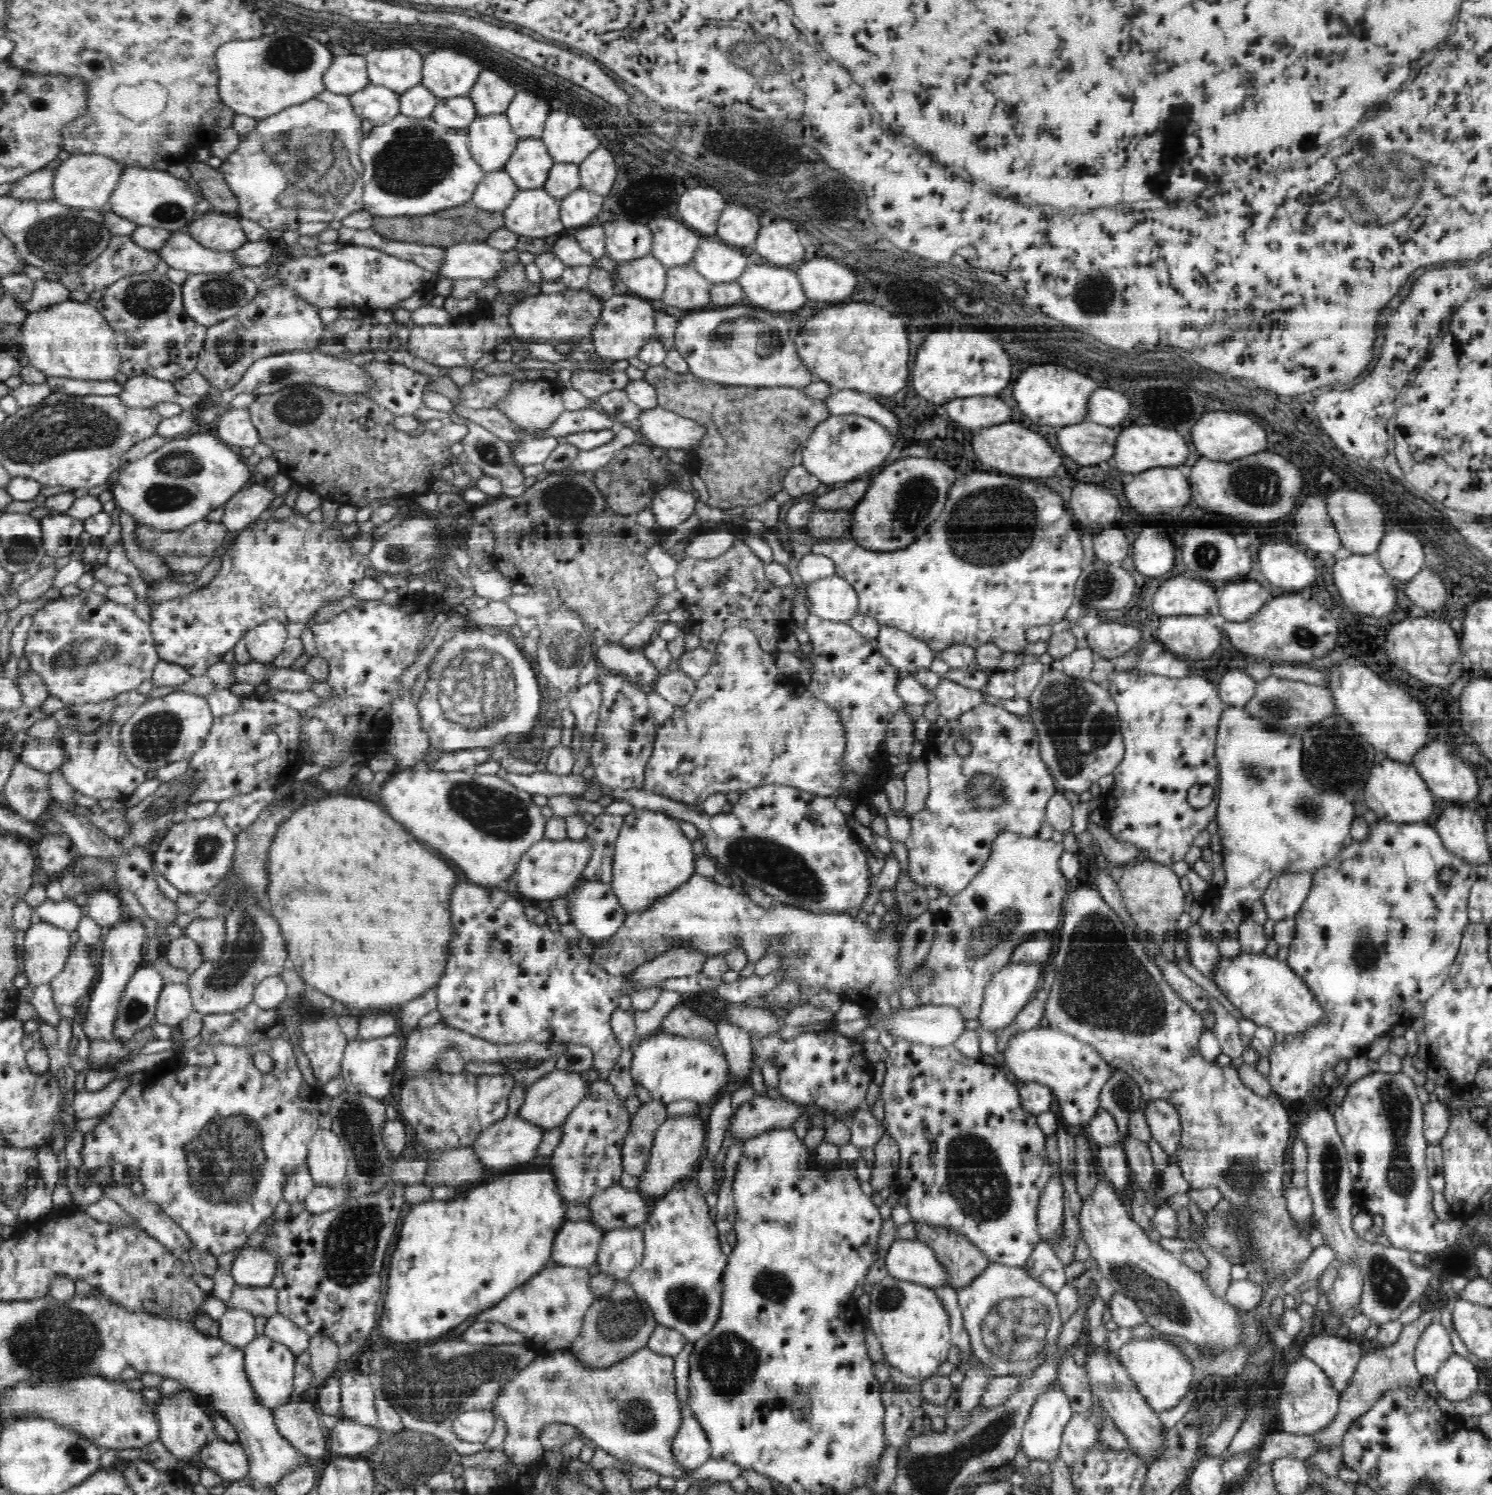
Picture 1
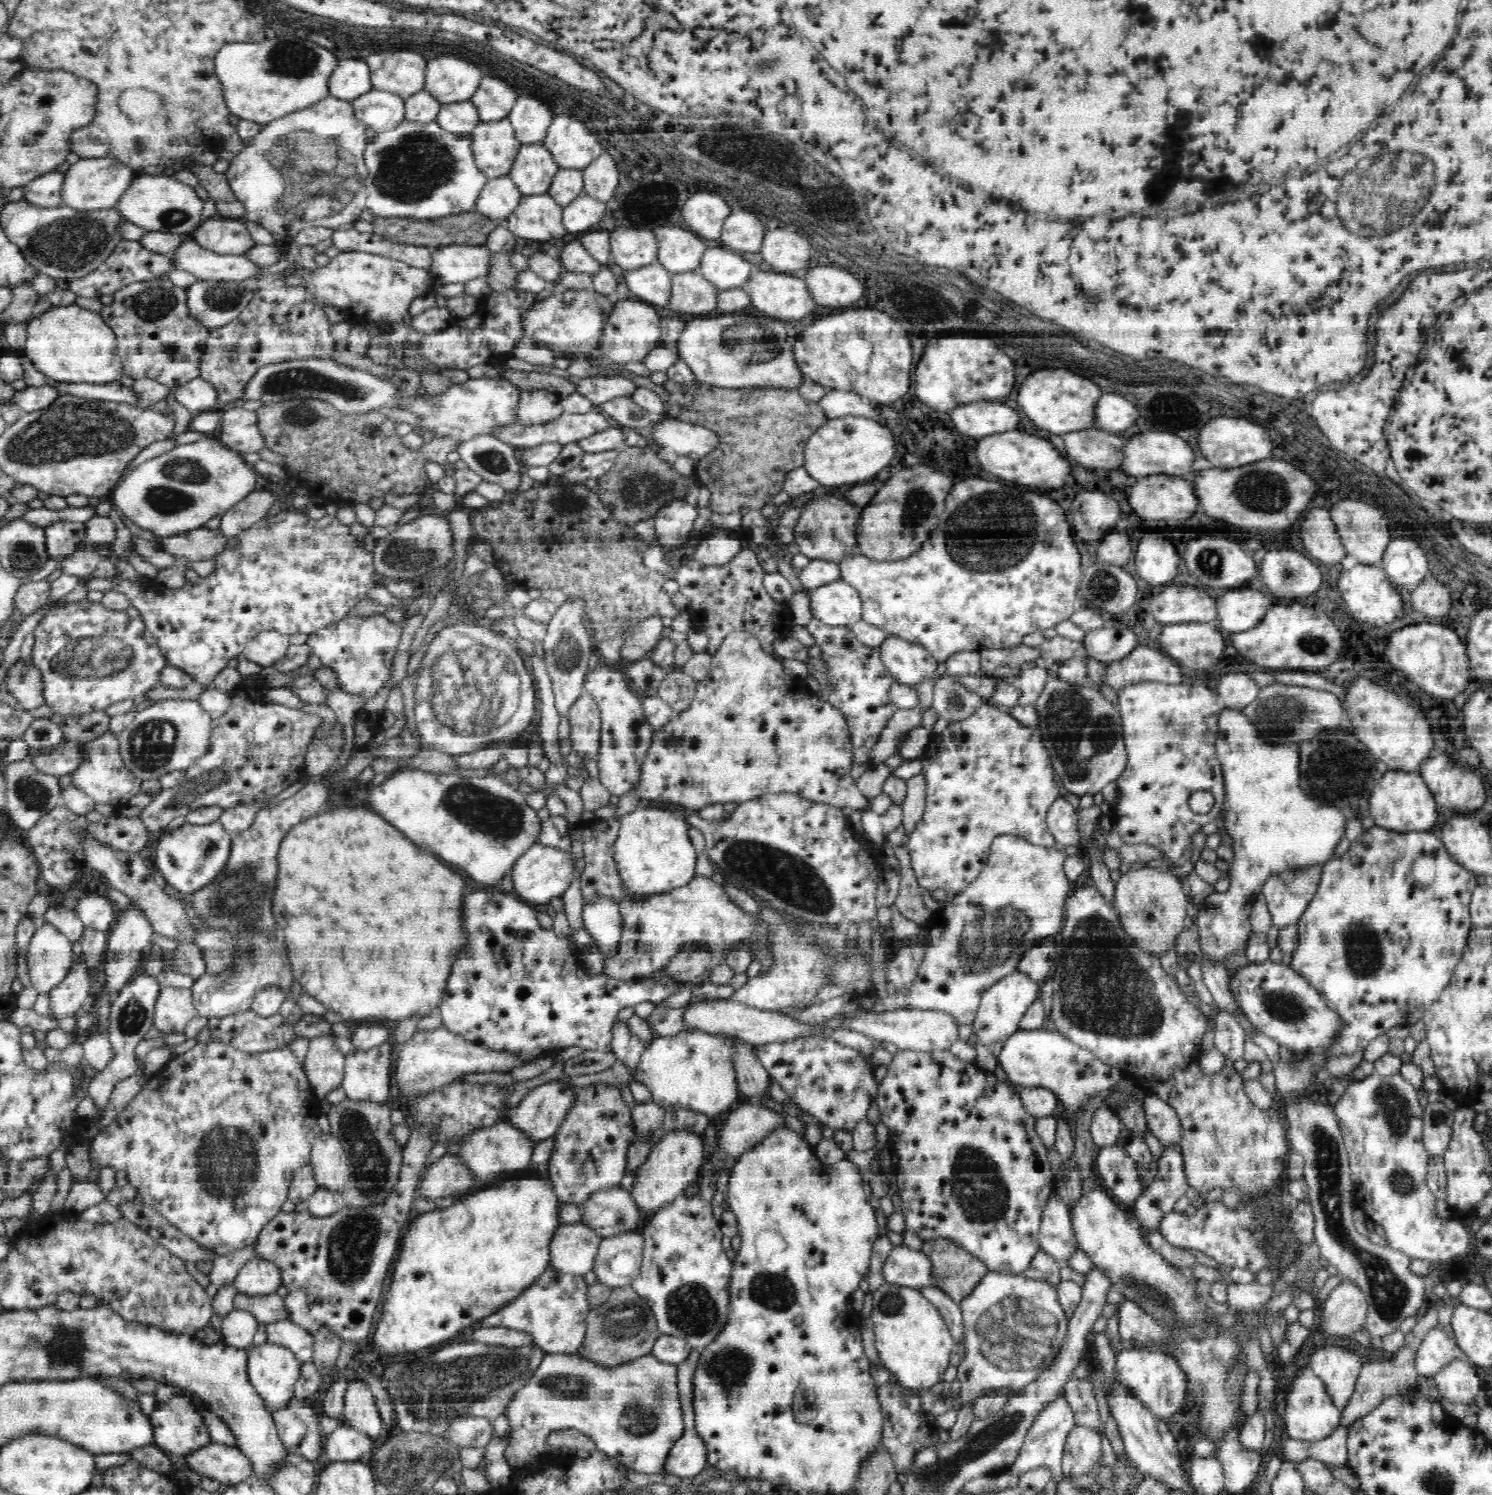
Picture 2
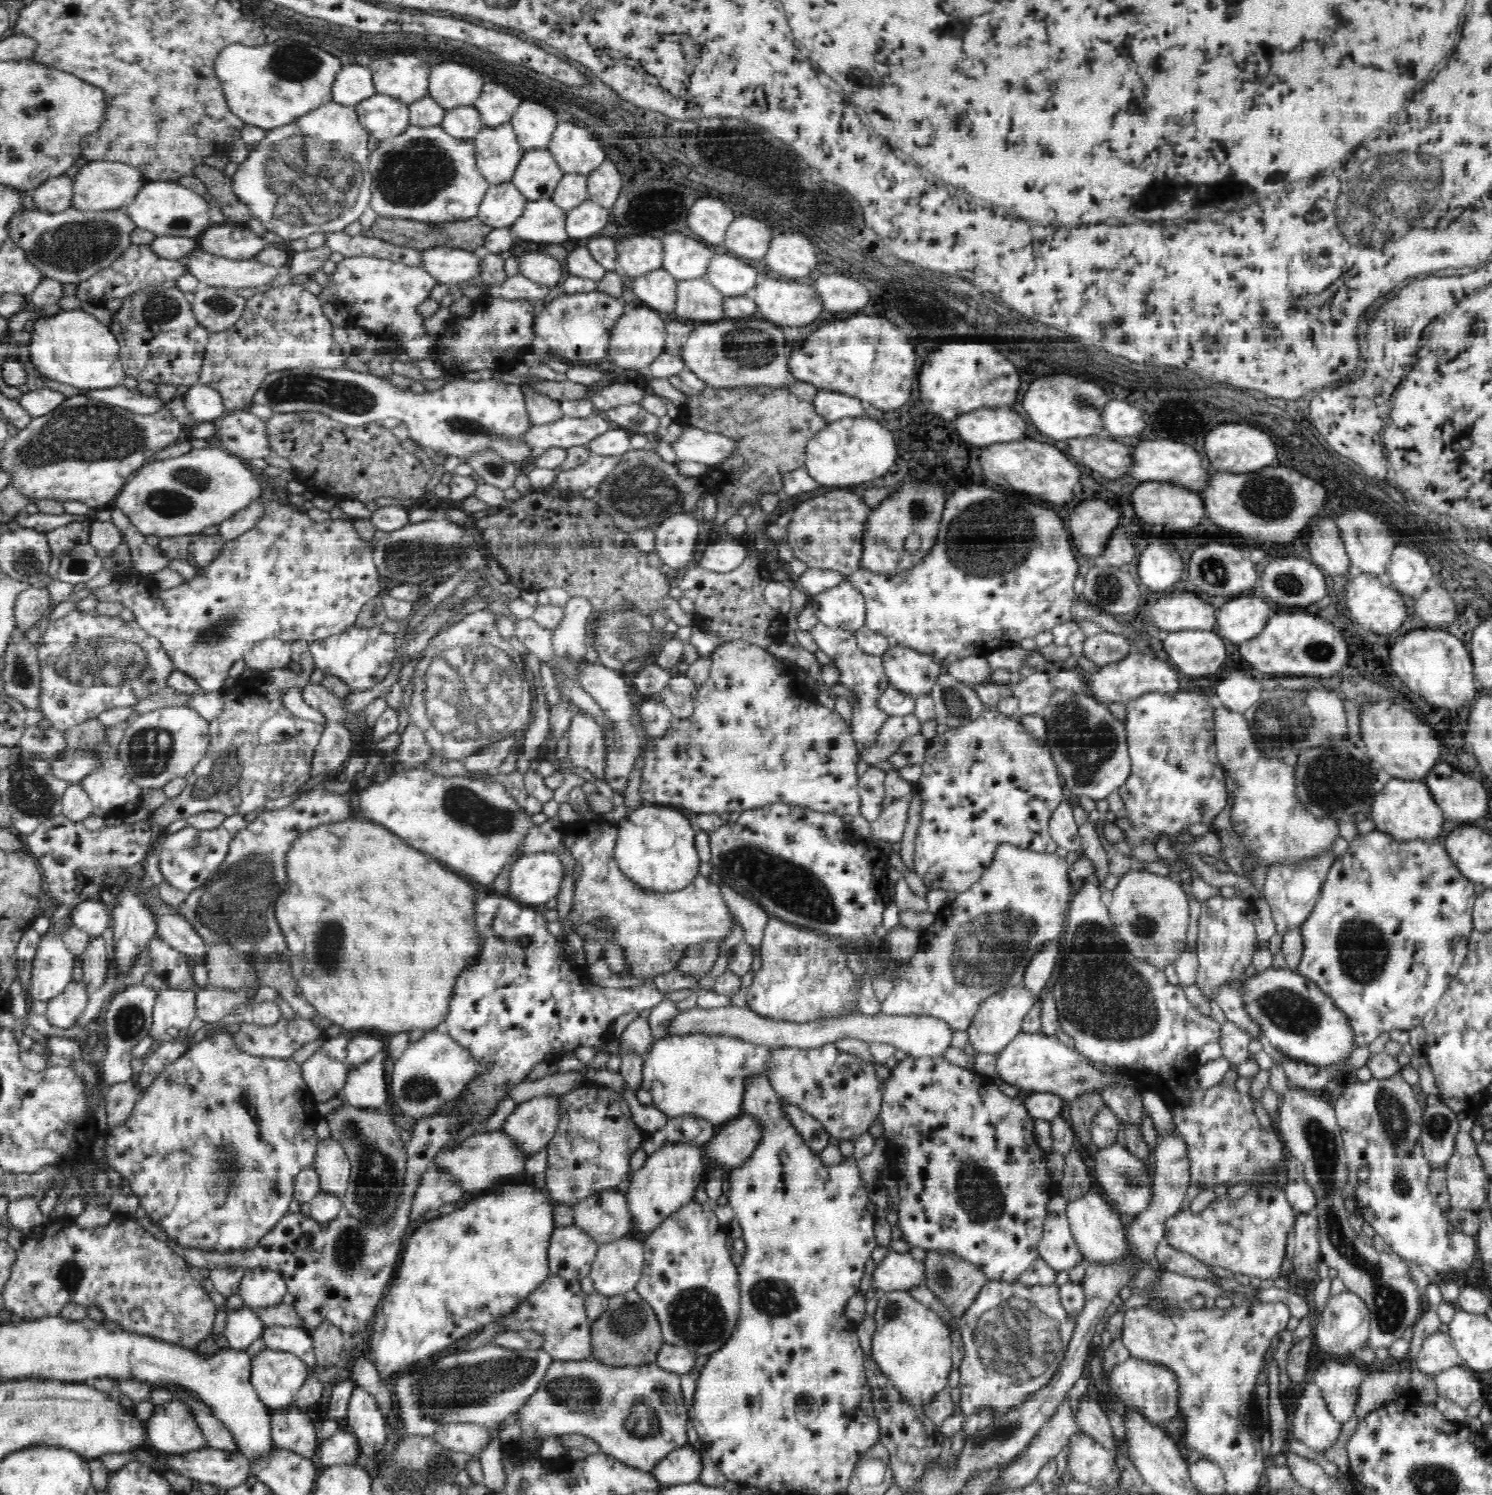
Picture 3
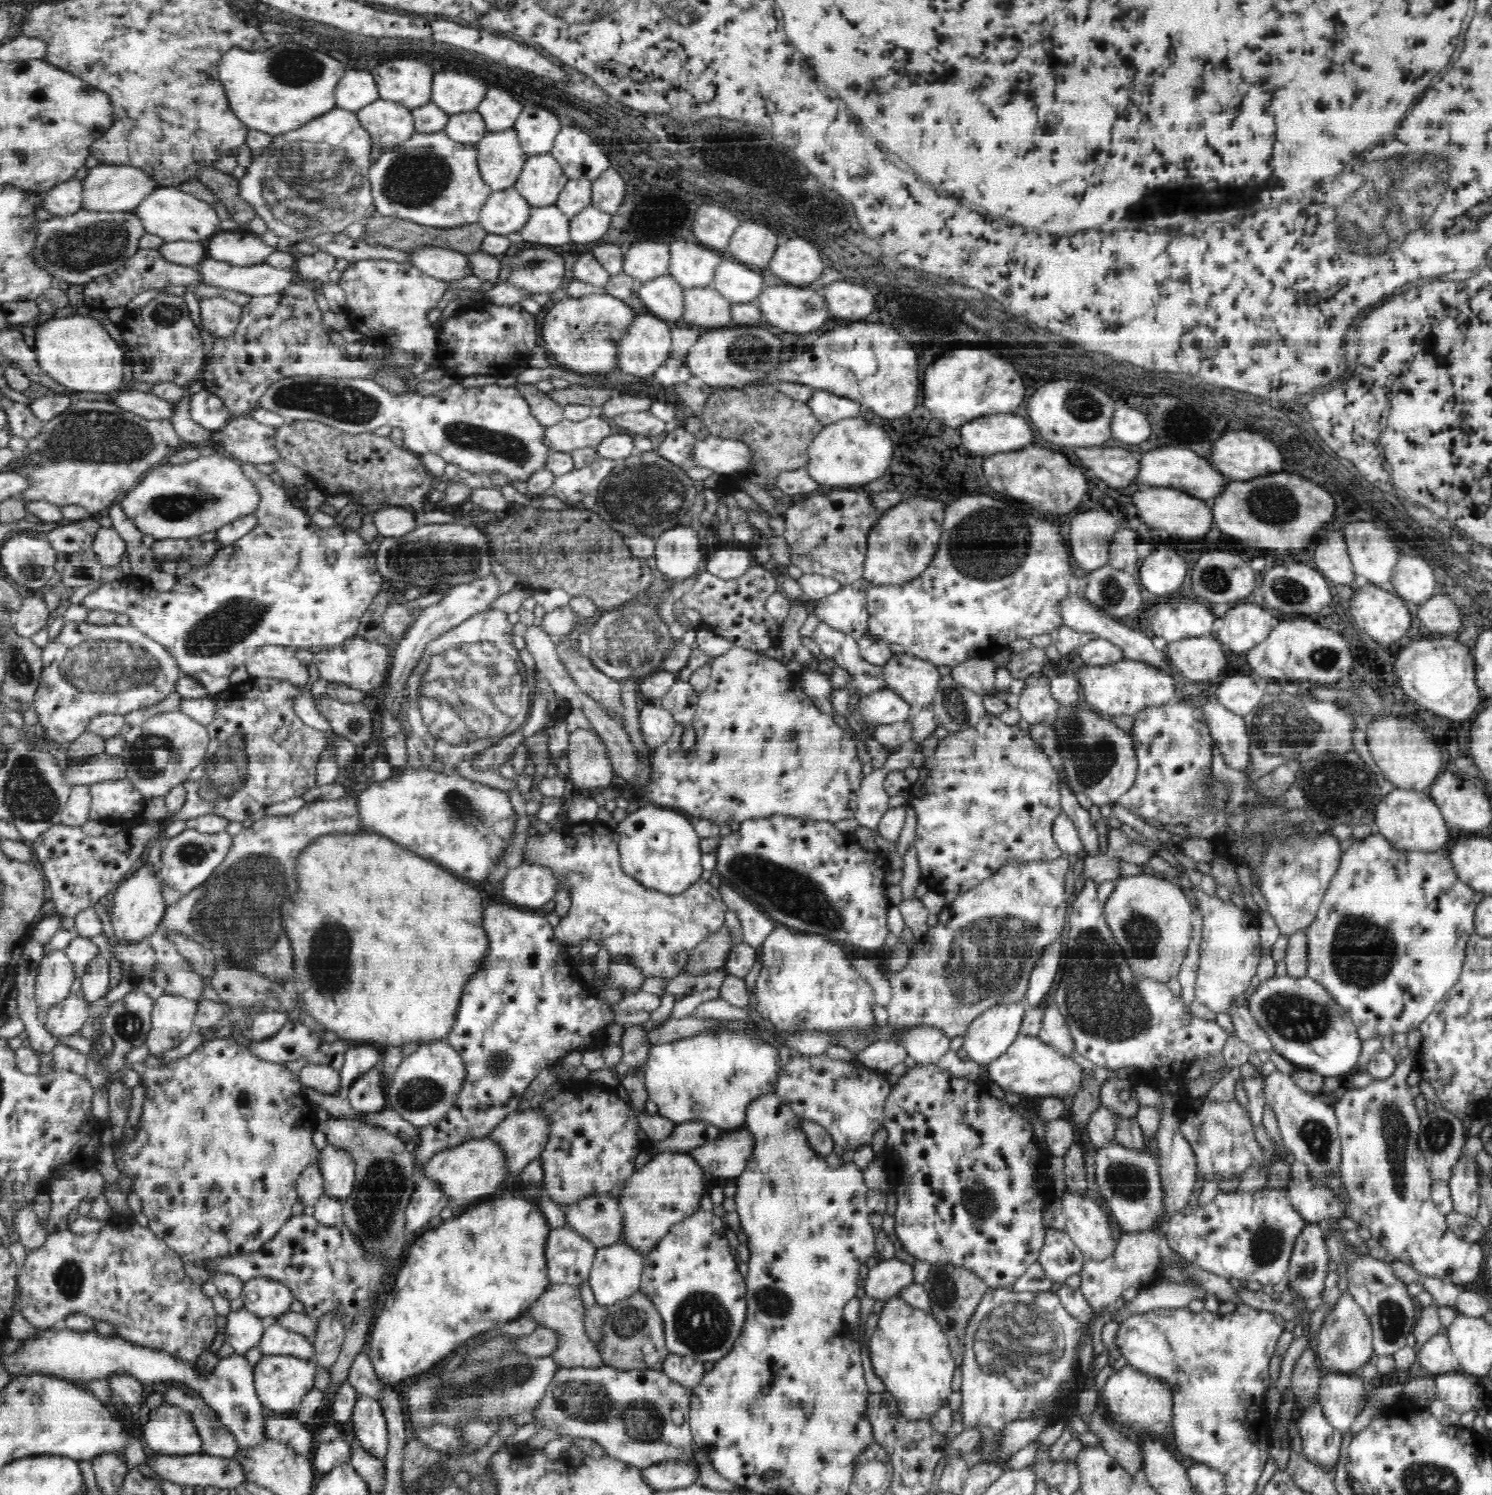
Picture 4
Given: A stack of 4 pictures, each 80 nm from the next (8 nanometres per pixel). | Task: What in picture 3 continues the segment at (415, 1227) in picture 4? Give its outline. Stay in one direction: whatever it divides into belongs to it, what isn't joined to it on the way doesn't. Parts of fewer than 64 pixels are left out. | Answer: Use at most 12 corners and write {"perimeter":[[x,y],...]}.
{"perimeter":[[436,1169],[426,1172],[412,1200],[412,1228],[426,1210],[456,1205],[460,1187]]}

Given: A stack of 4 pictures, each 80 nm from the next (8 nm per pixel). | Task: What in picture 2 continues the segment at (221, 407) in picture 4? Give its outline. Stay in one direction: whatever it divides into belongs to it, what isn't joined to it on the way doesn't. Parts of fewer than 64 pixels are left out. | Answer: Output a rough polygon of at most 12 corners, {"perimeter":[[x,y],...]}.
{"perimeter":[[202,377],[174,396],[193,417],[220,409],[218,391]]}

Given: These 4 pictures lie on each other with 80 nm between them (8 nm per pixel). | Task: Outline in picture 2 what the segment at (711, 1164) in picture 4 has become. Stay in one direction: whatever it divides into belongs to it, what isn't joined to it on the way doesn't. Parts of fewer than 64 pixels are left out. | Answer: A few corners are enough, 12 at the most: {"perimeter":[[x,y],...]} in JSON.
{"perimeter":[[738,1102],[718,1150],[738,1160],[780,1124],[781,1113]]}

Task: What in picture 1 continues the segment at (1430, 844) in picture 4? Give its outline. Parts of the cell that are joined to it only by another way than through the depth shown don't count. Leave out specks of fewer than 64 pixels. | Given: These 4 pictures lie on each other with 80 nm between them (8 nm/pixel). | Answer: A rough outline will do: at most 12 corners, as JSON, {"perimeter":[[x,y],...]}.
{"perimeter":[[1375,764],[1364,786],[1378,820],[1426,822],[1435,796],[1412,764]]}

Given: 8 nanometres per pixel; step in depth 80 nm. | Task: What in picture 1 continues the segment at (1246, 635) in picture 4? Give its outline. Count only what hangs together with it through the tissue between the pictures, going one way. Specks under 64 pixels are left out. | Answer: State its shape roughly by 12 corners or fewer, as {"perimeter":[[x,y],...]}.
{"perimeter":[[1262,582],[1217,590],[1219,618],[1246,622],[1272,598]]}

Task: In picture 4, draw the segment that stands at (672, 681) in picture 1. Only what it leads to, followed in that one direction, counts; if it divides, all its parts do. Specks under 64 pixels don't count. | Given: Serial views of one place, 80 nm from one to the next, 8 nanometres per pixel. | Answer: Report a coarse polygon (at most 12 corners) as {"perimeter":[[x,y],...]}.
{"perimeter":[[676,680],[657,703],[678,724],[693,722],[699,694]]}

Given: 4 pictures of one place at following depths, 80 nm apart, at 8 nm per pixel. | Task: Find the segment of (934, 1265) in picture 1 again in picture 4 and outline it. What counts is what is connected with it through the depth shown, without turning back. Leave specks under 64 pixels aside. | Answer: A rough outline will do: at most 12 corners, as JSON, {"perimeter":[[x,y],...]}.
{"perimeter":[[881,1258],[862,1292],[878,1301],[898,1296],[914,1281],[912,1265]]}

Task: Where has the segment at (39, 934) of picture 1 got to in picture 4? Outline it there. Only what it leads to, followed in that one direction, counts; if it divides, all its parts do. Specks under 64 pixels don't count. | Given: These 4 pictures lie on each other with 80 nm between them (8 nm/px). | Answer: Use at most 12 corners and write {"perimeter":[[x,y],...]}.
{"perimeter":[[65,950],[41,958],[36,1002],[48,1012],[70,994],[76,980]]}

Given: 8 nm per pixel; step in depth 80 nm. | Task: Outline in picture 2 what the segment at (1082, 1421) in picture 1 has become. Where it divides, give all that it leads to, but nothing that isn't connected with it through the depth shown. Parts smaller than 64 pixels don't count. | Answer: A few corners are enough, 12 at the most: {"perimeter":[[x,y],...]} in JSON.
{"perimeter":[[1076,1424],[1061,1460],[1066,1477],[1096,1470],[1100,1433]]}

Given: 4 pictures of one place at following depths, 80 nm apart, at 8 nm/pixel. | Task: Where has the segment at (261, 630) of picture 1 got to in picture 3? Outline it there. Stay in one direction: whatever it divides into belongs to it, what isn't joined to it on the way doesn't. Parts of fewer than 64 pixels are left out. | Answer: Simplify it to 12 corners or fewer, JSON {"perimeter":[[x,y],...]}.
{"perimeter":[[266,639],[245,656],[258,674],[290,671],[298,675],[290,642]]}

